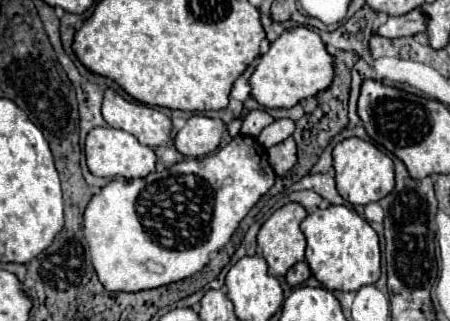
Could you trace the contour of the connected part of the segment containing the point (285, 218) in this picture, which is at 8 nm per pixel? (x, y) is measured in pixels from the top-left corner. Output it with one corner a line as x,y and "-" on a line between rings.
290,202
276,210
258,232
258,248
272,276
284,276
296,262
304,260
306,238
300,222
306,218
302,204

